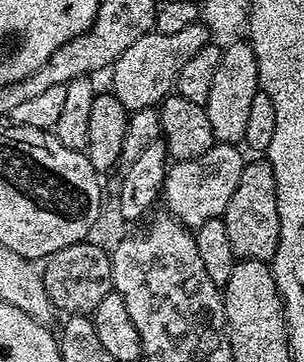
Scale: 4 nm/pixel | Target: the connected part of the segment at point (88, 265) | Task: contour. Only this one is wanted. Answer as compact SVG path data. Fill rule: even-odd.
M82 242L72 244L48 257L43 264L45 289L58 313L65 312L66 317L89 316L113 292L111 274L112 255L104 252L97 244Z

